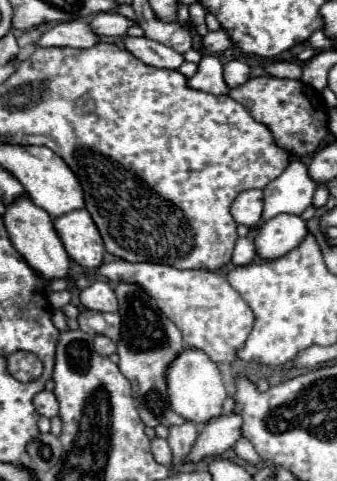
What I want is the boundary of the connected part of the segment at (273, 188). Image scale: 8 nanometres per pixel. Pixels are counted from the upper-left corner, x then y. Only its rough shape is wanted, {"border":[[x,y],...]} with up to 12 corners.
{"border":[[290,161],[264,189],[262,221],[302,215],[318,183]]}

